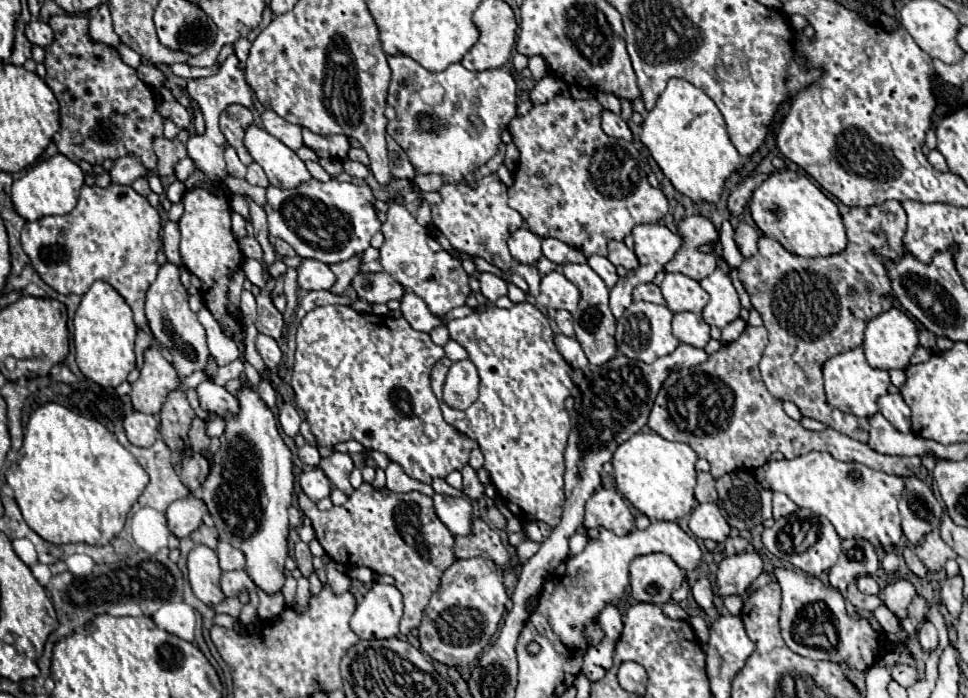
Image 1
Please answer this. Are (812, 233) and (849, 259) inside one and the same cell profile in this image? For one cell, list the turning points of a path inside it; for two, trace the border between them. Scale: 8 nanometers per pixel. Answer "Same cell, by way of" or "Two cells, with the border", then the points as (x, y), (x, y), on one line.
Two cells, with the border (763, 236), (777, 241), (777, 243), (780, 243), (793, 255), (800, 255), (809, 259), (836, 255), (844, 251), (848, 245), (842, 216)

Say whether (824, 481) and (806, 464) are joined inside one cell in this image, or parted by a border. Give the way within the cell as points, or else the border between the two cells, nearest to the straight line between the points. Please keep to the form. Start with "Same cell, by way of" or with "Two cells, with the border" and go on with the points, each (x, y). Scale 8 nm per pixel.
Same cell, by way of (813, 475)

